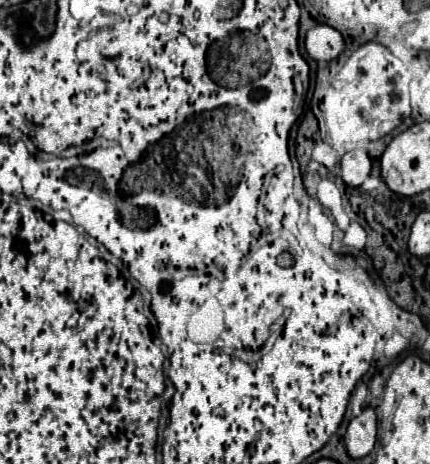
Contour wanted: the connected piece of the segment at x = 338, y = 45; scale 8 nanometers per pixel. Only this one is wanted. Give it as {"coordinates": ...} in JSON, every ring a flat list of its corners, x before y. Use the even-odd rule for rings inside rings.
{"coordinates":[[316,25,306,33,306,51,316,61,332,61,346,49,340,31,330,25]]}

